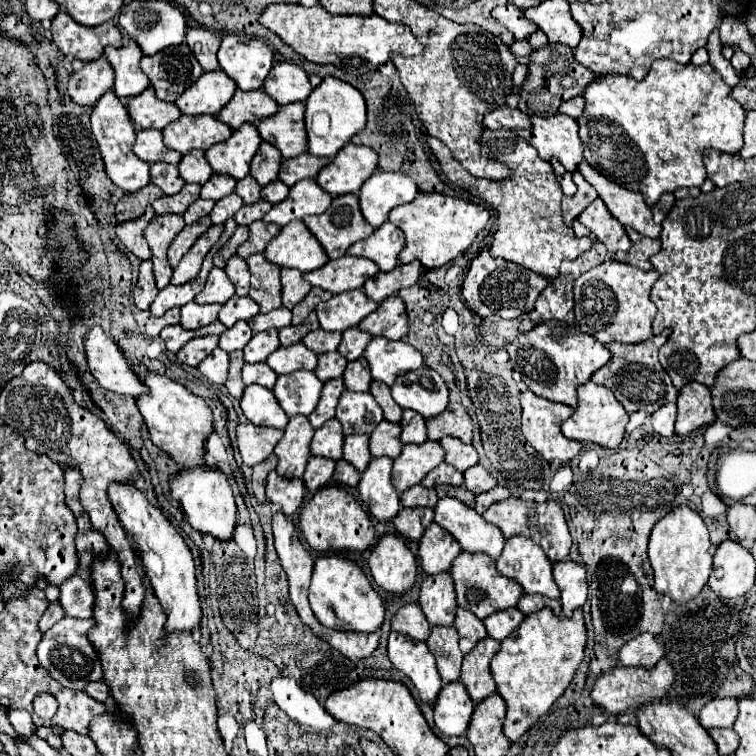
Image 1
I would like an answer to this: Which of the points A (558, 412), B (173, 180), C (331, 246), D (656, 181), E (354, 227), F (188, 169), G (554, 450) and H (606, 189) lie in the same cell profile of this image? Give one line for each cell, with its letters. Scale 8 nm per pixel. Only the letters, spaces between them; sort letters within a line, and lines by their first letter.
A G
B
C E
D
F
H

